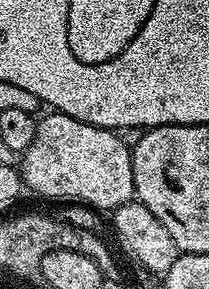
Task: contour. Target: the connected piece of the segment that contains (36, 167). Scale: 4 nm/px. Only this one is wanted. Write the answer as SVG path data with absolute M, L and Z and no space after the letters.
M51 110L46 114L47 117L39 120L37 134L33 137L29 150L21 153L24 185L47 200L76 200L79 204L92 204L95 208L107 208L106 210L130 202L135 196L133 162L131 149L125 146L122 135L110 128L98 128L77 118L69 118L69 114L64 112Z

